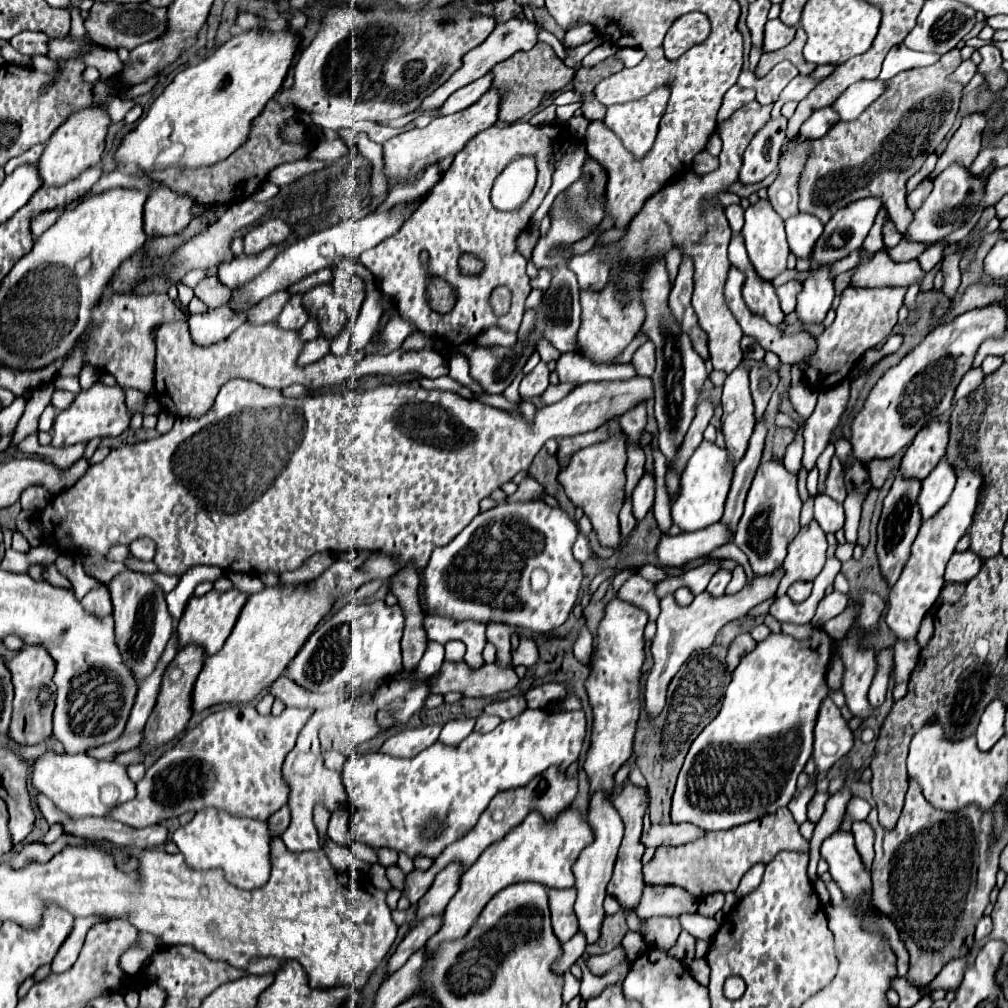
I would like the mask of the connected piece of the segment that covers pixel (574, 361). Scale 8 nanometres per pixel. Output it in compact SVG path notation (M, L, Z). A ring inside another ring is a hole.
M564 354L556 362L556 372L560 382L584 384L584 382L600 382L600 380L624 380L636 376L632 364L624 366L606 366L594 364L582 354Z

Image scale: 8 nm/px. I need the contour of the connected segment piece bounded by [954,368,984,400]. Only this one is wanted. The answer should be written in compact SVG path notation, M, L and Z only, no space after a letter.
M974 368L974 370L966 372L966 376L962 376L962 380L960 380L960 384L958 384L958 390L954 392L954 400L960 400L960 398L964 398L966 394L970 394L982 380L984 380L984 374L982 374L980 368Z

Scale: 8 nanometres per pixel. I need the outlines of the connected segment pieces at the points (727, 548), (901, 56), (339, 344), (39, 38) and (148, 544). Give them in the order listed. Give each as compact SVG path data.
M729 542L720 548L717 548L710 554L710 558L716 559L732 559L738 562L744 568L747 576L747 582L750 582L753 577L752 568L748 562L747 556L738 548L734 542Z
M896 44L884 64L882 64L882 72L880 72L880 78L882 80L890 80L894 74L902 72L902 70L908 70L908 68L914 68L914 66L926 66L926 64L934 64L940 56L938 54L924 54L924 52L914 52L914 50L908 50L904 44Z
M346 326L346 332L342 336L338 336L332 344L330 344L330 354L336 354L336 356L342 356L348 352L348 346L350 346L350 340L352 340L352 328Z
M20 32L18 36L14 36L10 40L10 44L18 52L24 52L28 56L34 56L34 54L46 56L46 52L48 52L48 38L40 32Z
M138 538L128 548L138 560L152 560L154 554L156 554L156 546L154 546L154 542L150 538Z

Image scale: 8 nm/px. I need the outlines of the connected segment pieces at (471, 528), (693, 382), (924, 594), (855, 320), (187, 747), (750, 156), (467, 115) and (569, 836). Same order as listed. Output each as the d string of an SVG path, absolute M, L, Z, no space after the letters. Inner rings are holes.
M540 500L504 502L488 512L480 512L450 544L432 552L430 564L424 568L428 614L452 620L476 622L508 622L538 634L556 630L566 622L570 608L578 598L582 584L582 566L572 556L572 544L578 536L576 524L560 508L550 508Z
M664 258L642 276L642 306L646 308L646 320L640 328L642 334L646 334L654 346L656 346L656 372L652 374L654 384L654 416L658 424L658 448L666 456L668 466L674 464L676 452L682 446L682 438L686 436L690 422L694 420L696 404L702 394L702 386L708 378L704 360L698 356L698 352L692 348L690 336L682 332L682 326L674 320L674 314L668 308L668 294L672 290L672 282L668 278L666 262Z
M968 468L960 470L958 482L950 500L930 520L922 522L922 528L912 544L912 556L908 558L900 580L894 584L890 592L888 608L886 608L886 624L896 632L900 640L912 640L918 634L926 612L938 600L942 582L944 582L944 568L950 556L954 554L958 540L964 536L964 532L972 524L980 486L982 486L982 474L978 470L968 470Z
M850 286L840 296L840 306L836 310L836 320L824 328L820 336L814 336L816 350L806 356L806 362L796 362L802 370L808 388L814 392L828 390L848 378L850 370L860 362L862 354L868 348L878 346L886 336L890 336L892 328L898 320L898 310L904 302L906 288L858 288Z
M236 706L210 714L194 730L188 730L146 770L144 778L136 784L138 796L132 802L114 808L110 812L110 818L130 828L146 828L184 812L200 812L202 808L214 806L236 816L268 820L288 802L290 792L288 784L282 778L282 764L288 752L294 748L298 732L308 722L312 712L312 708L284 708L280 716L260 716L252 706Z
M786 118L768 120L768 124L752 138L744 152L744 164L740 168L740 184L758 184L762 182L770 172L776 170L780 148L786 140Z
M492 88L470 108L460 110L456 114L436 118L426 128L414 128L410 132L404 132L404 134L384 142L384 176L396 178L396 180L408 180L408 178L420 176L420 172L424 172L426 166L430 166L450 154L456 154L478 132L494 126L498 120L498 110L500 110L500 92L496 88Z
M568 806L560 816L546 820L540 812L530 812L522 824L512 828L502 840L494 842L482 856L464 872L458 892L452 896L450 904L444 912L442 928L428 940L426 948L432 952L442 942L462 938L470 926L476 922L482 908L490 902L490 898L500 892L502 888L516 884L516 882L540 882L546 888L572 888L574 874L572 864L586 848L594 842L594 832L588 820L572 806Z

